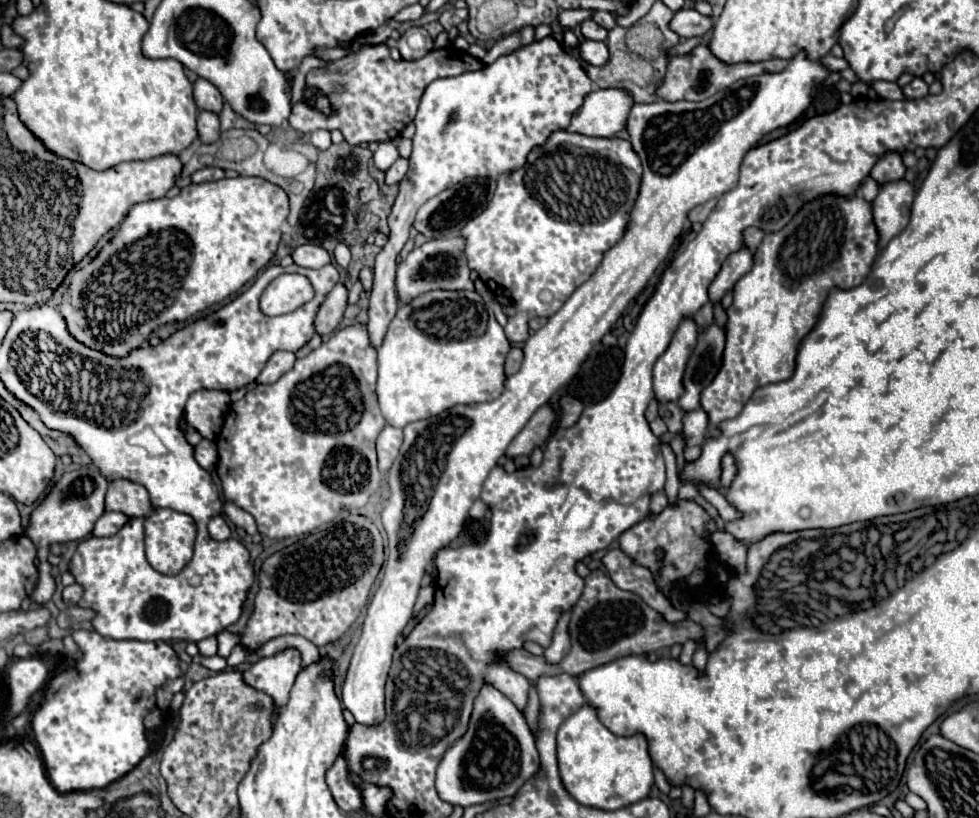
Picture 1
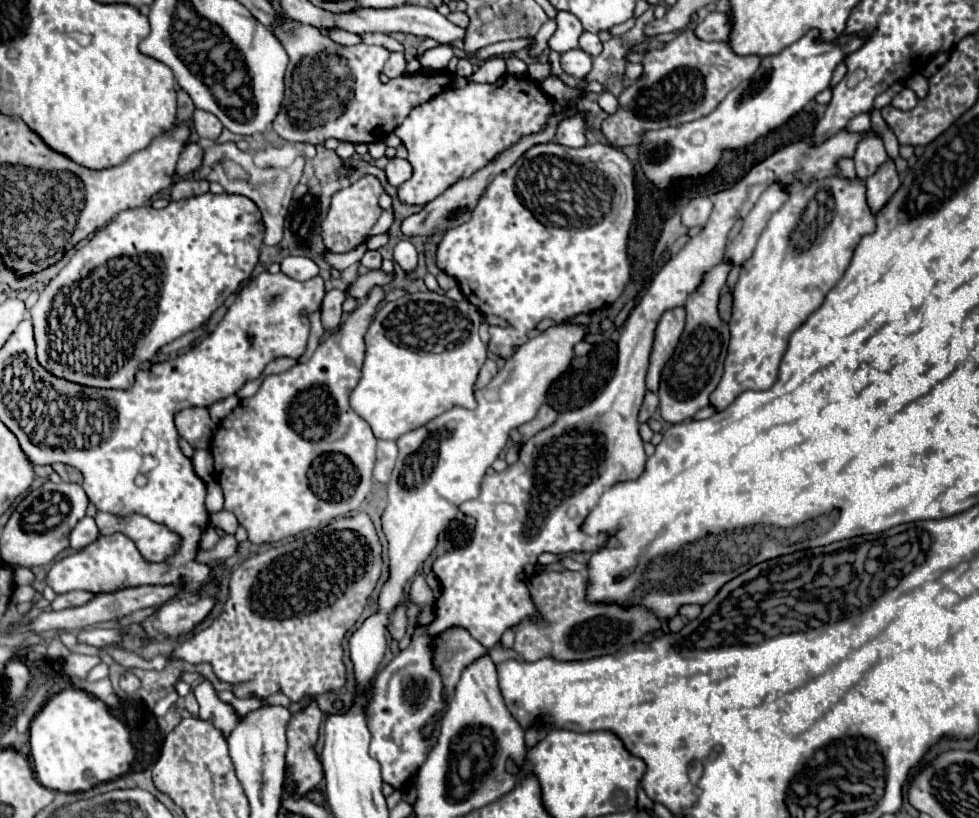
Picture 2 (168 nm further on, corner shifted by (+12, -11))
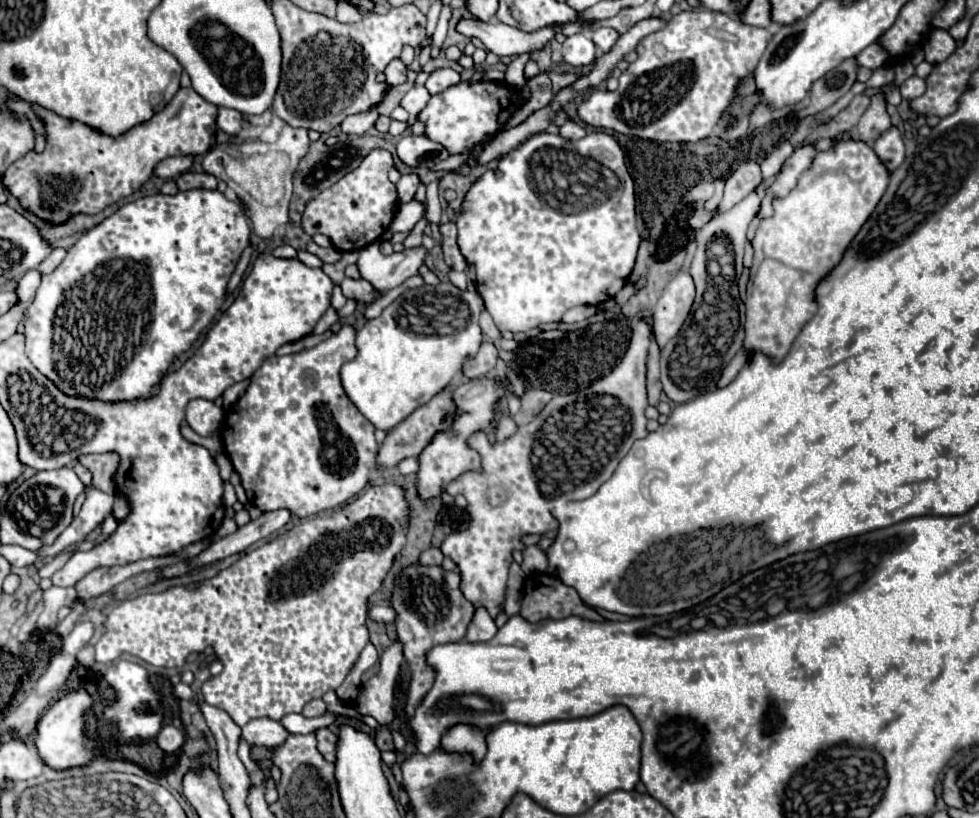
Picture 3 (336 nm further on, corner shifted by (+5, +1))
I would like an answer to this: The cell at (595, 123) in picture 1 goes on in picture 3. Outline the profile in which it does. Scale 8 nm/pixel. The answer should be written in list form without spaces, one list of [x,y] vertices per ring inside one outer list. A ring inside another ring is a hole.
[[[567,121],[567,123],[561,127],[561,133],[559,133],[559,135],[561,135],[561,137],[565,137],[565,139],[575,141],[575,139],[585,137],[587,133],[585,133],[585,129],[583,129],[579,123],[575,123],[575,121]]]

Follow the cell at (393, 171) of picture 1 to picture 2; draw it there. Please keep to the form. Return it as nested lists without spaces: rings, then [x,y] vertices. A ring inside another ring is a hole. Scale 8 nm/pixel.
[[[398,157],[390,159],[384,171],[386,171],[388,183],[394,185],[394,187],[398,187],[400,183],[404,183],[404,181],[410,179],[410,175],[412,175],[412,167],[410,167],[410,163],[408,163],[406,159],[398,159]]]

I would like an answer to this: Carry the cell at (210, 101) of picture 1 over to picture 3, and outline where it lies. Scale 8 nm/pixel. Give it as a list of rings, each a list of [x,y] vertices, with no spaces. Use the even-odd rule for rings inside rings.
[[[219,107],[219,115],[217,115],[217,125],[221,131],[229,133],[229,135],[237,135],[243,127],[243,115],[235,109],[229,107]]]

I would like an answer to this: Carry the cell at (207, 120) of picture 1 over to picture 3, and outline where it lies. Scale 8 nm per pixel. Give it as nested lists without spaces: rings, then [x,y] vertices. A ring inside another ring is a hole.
[[[169,157],[169,159],[163,159],[163,163],[155,165],[155,171],[153,171],[153,177],[161,177],[161,179],[171,179],[171,177],[177,177],[185,171],[189,171],[189,167],[193,165],[193,157]]]

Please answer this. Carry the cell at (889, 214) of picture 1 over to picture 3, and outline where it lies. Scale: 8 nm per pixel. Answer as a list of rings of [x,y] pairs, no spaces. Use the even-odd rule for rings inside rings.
[[[889,127],[883,135],[879,135],[879,139],[875,139],[873,143],[875,153],[879,155],[879,159],[887,165],[887,169],[893,173],[903,161],[905,161],[905,145],[903,145],[903,137],[899,133],[897,127]]]

